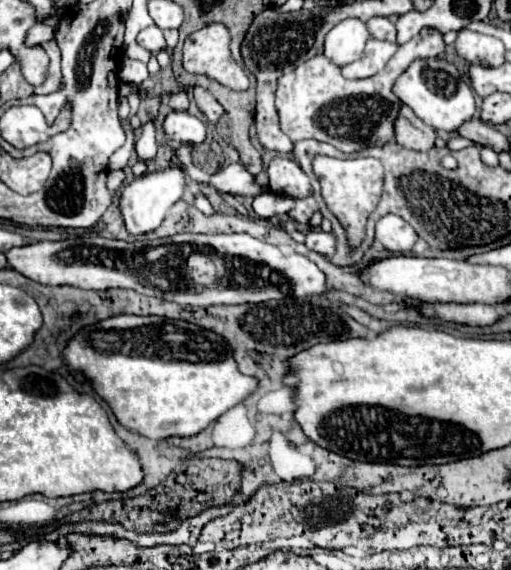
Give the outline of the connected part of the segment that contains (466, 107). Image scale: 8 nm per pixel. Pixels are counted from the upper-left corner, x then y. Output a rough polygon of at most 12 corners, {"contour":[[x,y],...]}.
{"contour":[[440,59],[414,61],[394,83],[430,127],[458,133],[476,117],[472,87]]}

